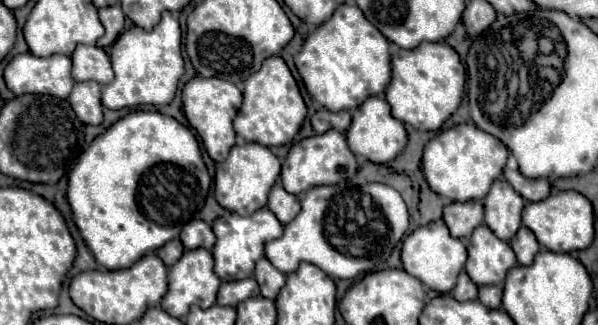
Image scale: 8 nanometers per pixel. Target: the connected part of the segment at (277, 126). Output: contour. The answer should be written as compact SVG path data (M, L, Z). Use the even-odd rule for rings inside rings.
M269 56L267 60L263 60L263 66L245 80L243 106L233 120L233 126L235 132L243 136L247 142L259 142L267 148L273 148L291 142L299 132L305 116L307 106L301 98L299 86L291 70L287 68L281 56Z

